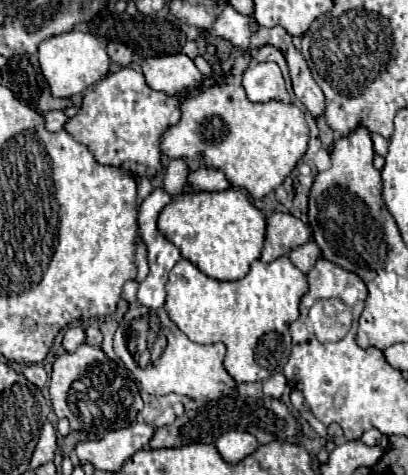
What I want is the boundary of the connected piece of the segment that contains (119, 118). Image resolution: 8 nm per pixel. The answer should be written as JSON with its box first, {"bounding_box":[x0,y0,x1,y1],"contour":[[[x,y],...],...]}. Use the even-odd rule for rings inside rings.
{"bounding_box":[64,66,190,180],"contour":[[[128,66],[118,68],[94,84],[94,88],[86,90],[78,114],[64,124],[64,130],[84,144],[96,162],[116,166],[124,172],[128,170],[136,180],[146,176],[152,180],[162,170],[162,132],[180,120],[180,106],[188,96],[190,92],[186,92],[186,96],[156,92],[146,84],[140,72]]]}

